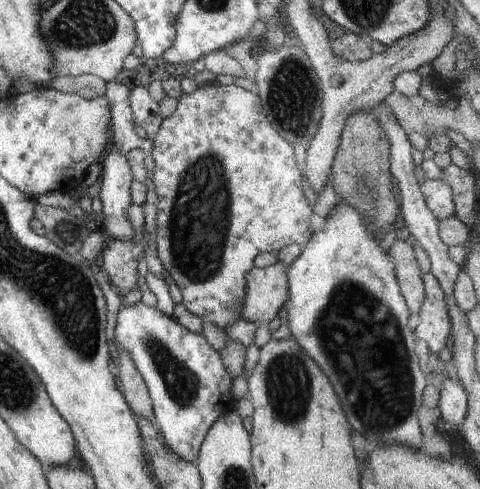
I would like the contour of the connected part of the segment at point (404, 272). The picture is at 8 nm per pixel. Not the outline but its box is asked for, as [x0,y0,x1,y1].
[389,240,425,313]

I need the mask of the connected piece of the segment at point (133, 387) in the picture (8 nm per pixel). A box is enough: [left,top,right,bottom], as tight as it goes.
[114,348,155,422]

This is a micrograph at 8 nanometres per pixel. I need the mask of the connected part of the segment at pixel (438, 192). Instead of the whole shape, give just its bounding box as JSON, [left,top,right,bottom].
[419,178,455,222]

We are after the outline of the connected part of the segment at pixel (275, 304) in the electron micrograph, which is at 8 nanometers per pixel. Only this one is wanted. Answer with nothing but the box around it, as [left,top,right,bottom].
[240,260,288,327]

